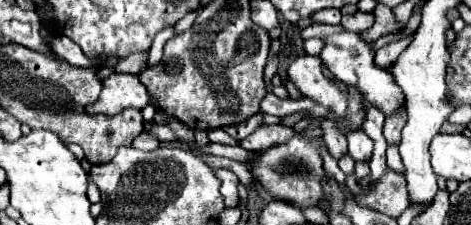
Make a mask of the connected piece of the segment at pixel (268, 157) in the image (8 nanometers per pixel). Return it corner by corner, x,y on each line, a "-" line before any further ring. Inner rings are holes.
299,133
283,145
275,145
267,151
261,153
259,161
253,167
257,179
265,185
265,189
275,197
275,199
289,199
299,207
315,207
315,199
323,199
319,179
323,179
327,173
323,169
323,161
319,157
317,145
305,141

